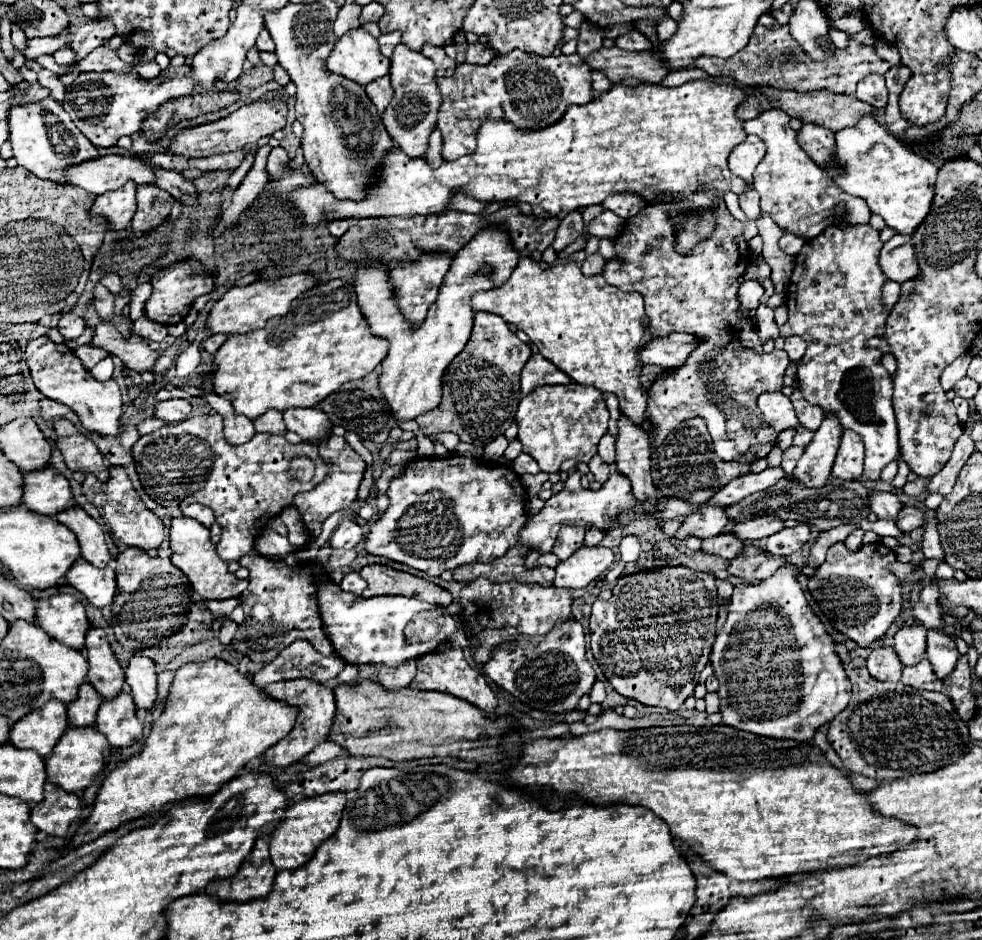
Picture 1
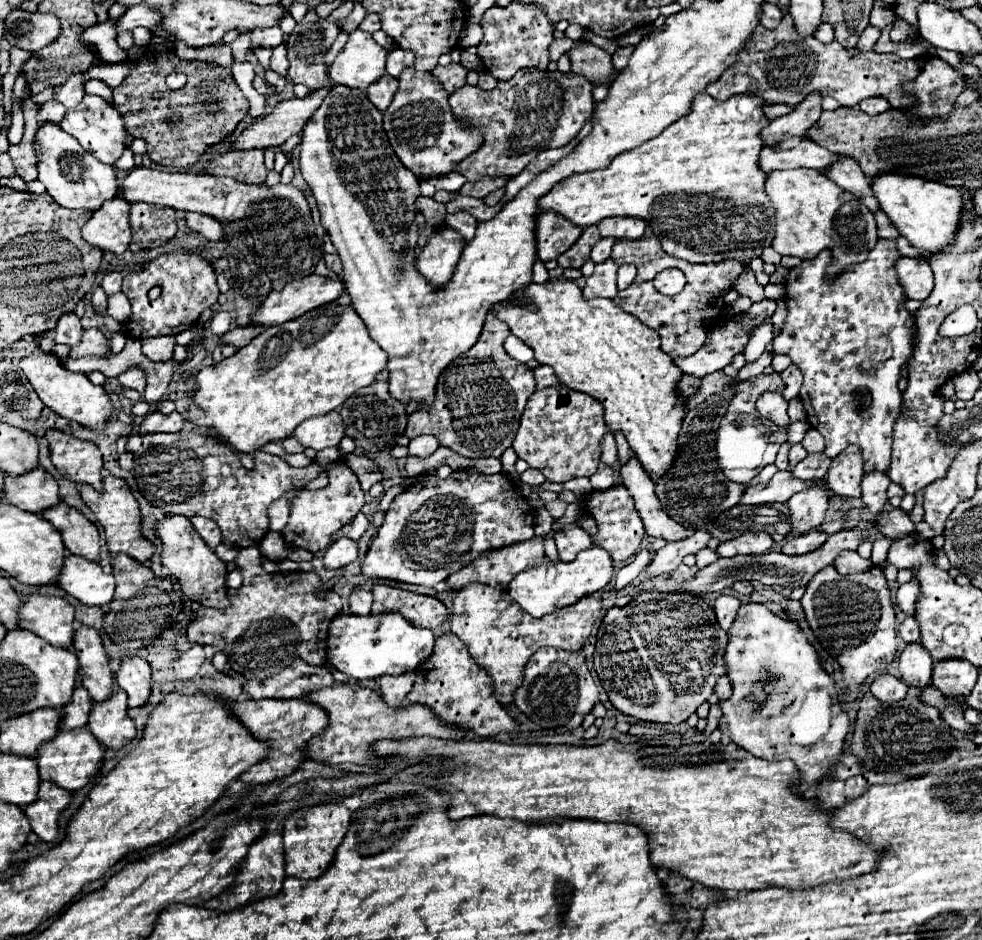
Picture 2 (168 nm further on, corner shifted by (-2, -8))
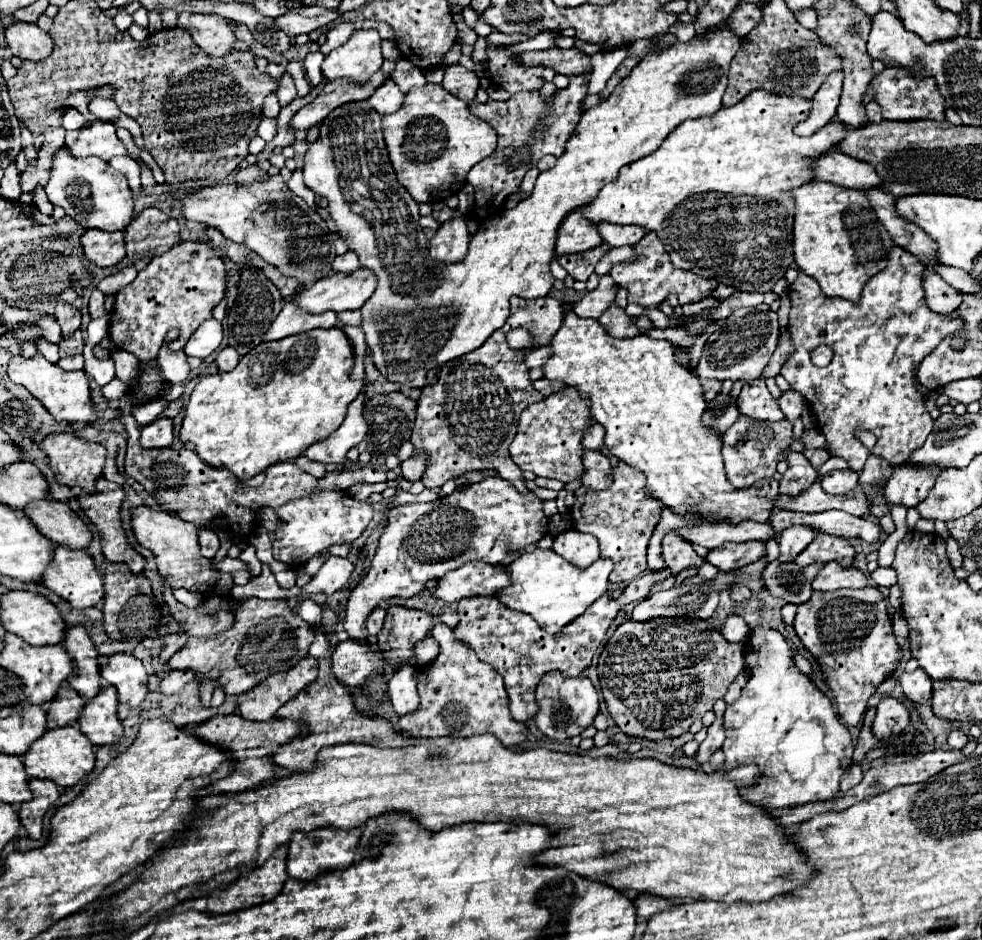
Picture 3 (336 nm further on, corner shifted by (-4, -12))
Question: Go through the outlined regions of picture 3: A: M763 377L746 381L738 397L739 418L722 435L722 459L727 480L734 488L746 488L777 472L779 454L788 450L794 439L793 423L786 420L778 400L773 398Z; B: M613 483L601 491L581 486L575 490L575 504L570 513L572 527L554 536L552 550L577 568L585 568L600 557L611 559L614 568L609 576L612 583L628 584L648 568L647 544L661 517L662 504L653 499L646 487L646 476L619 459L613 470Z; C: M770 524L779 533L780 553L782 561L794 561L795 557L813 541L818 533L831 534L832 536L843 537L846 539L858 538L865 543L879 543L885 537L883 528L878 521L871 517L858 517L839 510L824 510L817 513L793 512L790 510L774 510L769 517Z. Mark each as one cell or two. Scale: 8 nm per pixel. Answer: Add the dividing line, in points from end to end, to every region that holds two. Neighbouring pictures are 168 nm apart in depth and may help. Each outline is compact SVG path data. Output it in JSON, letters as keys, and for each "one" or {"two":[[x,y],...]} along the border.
{"A":{"two":[[740,415],[748,414],[757,419],[770,421],[785,419]]},"B":{"two":[[572,527],[591,534],[595,538],[600,556]]},"C":{"two":[[820,532],[805,523],[792,523],[786,526],[779,534]]}}

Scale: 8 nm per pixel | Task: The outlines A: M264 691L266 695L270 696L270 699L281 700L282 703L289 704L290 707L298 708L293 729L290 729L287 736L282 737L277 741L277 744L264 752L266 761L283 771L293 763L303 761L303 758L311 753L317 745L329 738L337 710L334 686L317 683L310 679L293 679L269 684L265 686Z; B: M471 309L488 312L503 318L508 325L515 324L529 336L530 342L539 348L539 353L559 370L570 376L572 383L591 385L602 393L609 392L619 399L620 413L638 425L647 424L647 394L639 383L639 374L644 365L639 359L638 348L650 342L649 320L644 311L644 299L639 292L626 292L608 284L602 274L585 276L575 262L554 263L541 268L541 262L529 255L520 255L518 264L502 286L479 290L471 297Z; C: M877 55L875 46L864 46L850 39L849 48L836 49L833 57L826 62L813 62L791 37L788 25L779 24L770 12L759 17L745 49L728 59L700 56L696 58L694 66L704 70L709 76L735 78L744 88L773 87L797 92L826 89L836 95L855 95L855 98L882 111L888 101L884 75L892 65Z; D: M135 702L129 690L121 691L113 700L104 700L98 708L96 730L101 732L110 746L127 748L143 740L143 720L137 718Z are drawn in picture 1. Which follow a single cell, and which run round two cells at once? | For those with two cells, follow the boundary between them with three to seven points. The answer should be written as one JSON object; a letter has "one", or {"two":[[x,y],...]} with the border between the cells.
{"A":"one","B":"one","C":{"two":[[883,75],[881,73],[869,73],[856,84],[854,94]]},"D":"one"}

